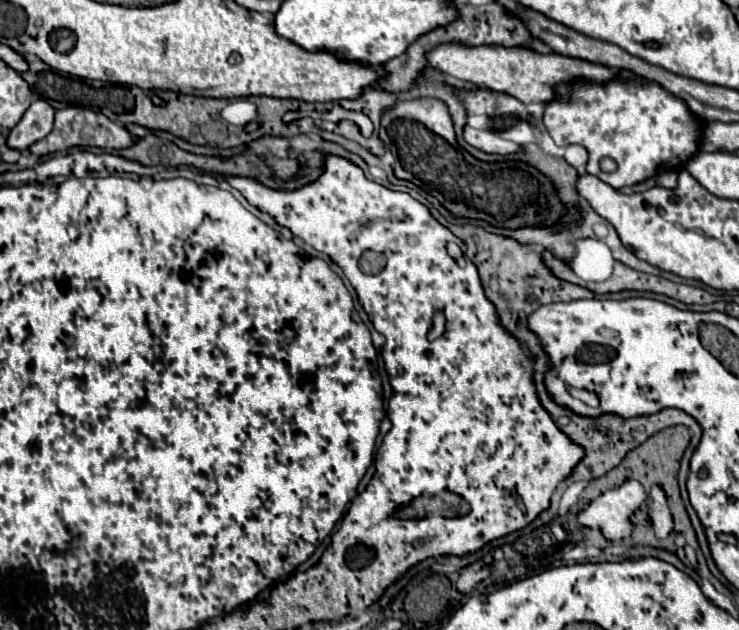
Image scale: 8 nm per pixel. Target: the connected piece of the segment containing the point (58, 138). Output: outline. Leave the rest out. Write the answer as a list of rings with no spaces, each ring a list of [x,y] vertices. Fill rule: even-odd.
[[[65,107],[61,111],[55,113],[55,127],[53,131],[43,137],[41,141],[31,145],[31,153],[41,157],[41,155],[49,155],[61,149],[69,149],[69,147],[101,147],[101,149],[125,149],[133,145],[133,137],[129,135],[129,131],[117,123],[113,123],[111,119],[107,119],[101,113],[95,113],[91,109],[83,109],[83,107]]]

